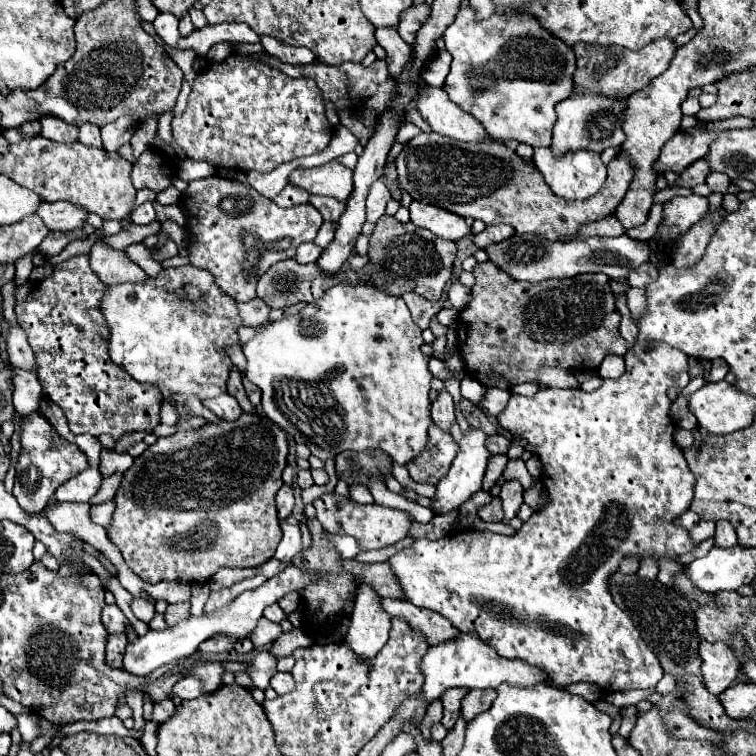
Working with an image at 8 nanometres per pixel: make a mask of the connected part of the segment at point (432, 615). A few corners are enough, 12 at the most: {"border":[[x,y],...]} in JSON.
{"border":[[383,598],[391,618],[403,618],[429,644],[453,638],[457,630],[445,616],[413,606]]}

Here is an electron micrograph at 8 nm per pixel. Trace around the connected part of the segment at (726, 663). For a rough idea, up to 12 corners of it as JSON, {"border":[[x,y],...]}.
{"border":[[701,642],[701,674],[719,696],[735,680],[737,660],[723,642]]}

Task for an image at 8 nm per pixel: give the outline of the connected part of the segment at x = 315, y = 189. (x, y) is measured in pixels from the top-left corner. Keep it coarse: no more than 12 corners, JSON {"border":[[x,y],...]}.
{"border":[[339,160],[293,170],[289,182],[345,202],[353,170]]}

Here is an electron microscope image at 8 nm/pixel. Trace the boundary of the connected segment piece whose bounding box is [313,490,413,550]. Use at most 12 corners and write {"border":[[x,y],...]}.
{"border":[[335,490],[313,502],[327,532],[363,550],[409,534],[409,512],[357,504]]}

